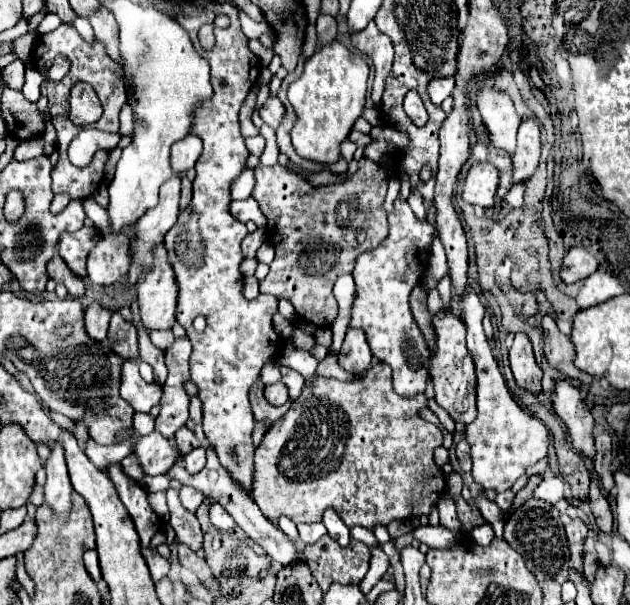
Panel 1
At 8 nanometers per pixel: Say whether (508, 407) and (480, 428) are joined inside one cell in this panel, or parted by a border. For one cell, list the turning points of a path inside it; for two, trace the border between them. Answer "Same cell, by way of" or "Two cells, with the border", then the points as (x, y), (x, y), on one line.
Same cell, by way of (498, 417)

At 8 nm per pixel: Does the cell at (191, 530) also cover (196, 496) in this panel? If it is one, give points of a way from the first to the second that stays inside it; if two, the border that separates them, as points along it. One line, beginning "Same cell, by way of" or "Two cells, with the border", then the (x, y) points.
Two cells, with the border (179, 491), (180, 500), (183, 504), (183, 507), (185, 507), (185, 509), (188, 509), (189, 511), (195, 512)

